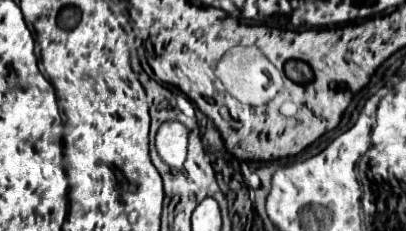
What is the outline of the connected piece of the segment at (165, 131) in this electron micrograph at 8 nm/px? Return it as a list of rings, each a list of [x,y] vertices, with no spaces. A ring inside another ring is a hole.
[[[176,120],[164,122],[156,134],[156,150],[168,166],[180,168],[186,160],[186,126]]]

